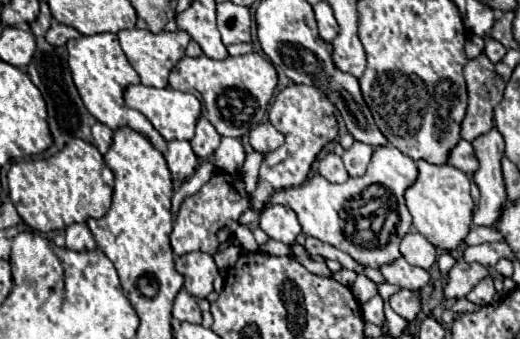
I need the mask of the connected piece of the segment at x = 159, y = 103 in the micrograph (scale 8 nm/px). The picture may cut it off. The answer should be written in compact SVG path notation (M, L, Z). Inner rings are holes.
M137 84L137 86L129 86L125 90L125 104L129 108L139 110L155 126L155 130L159 130L159 134L165 140L173 140L173 138L191 140L195 136L195 124L201 116L201 102L193 94L185 94L185 92L179 92L173 88L157 90L157 88Z

